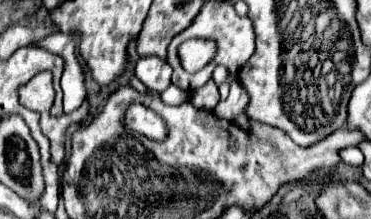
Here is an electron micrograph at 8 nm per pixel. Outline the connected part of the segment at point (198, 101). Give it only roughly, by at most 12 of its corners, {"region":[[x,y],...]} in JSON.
{"region":[[210,79],[192,93],[194,107],[213,110],[219,100],[216,83]]}

